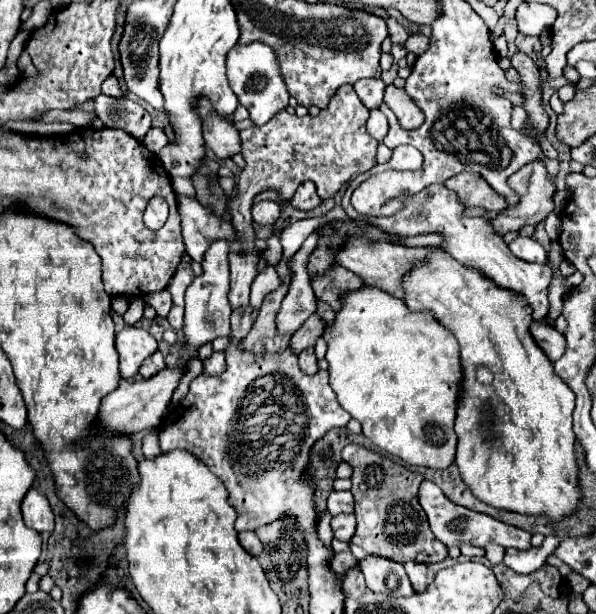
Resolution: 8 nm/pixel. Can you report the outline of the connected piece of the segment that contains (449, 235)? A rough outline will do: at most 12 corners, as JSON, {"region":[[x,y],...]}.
{"region":[[444,184],[404,198],[376,224],[400,236],[436,232],[458,264],[548,316],[548,264],[512,256],[484,218]]}

